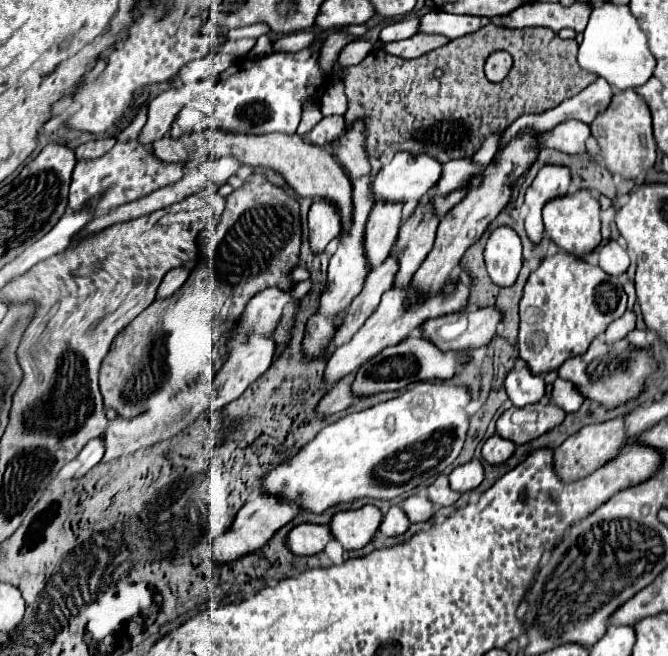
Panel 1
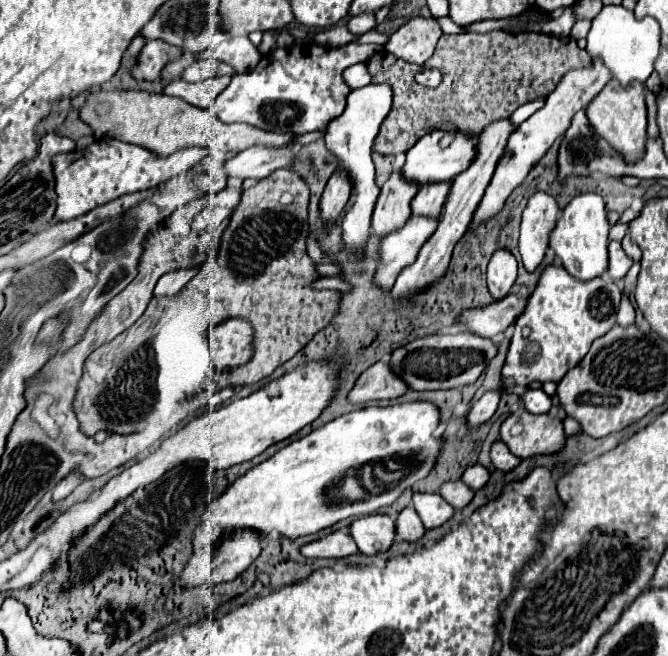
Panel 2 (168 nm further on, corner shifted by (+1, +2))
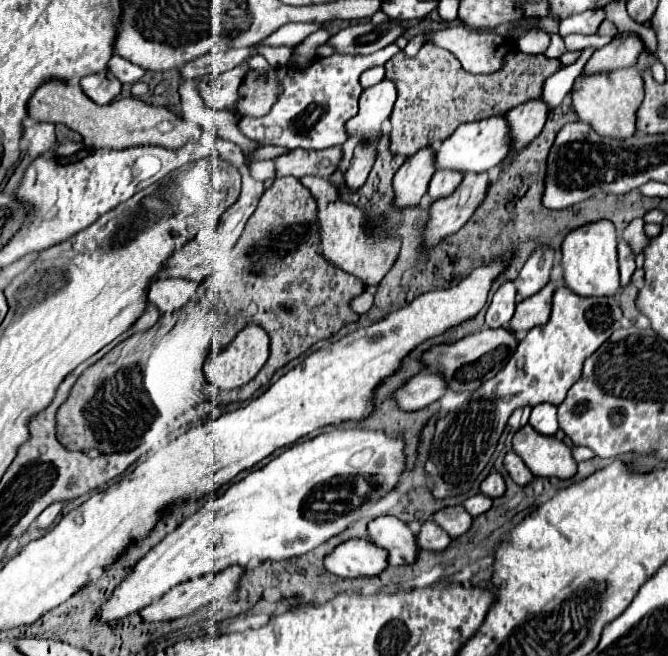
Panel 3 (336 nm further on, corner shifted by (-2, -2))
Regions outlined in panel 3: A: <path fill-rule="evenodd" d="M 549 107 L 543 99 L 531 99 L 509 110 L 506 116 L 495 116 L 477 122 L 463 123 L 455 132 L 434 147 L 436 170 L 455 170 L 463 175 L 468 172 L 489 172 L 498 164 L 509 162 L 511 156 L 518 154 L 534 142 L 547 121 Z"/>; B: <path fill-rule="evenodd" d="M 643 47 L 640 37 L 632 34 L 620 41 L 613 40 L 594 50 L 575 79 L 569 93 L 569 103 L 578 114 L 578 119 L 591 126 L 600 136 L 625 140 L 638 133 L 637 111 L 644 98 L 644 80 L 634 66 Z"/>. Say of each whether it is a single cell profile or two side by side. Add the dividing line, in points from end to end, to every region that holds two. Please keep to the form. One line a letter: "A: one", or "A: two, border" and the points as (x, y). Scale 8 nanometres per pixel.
A: two, border (505, 116), (509, 138), (509, 153), (504, 161)
B: two, border (633, 67), (628, 66), (614, 69), (610, 72), (579, 76)

